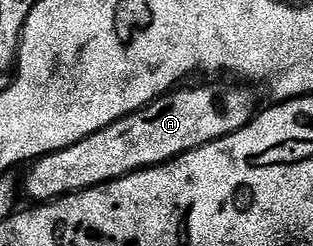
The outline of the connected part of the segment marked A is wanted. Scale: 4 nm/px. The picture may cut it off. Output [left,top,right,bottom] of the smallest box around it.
[22,84,257,203]

